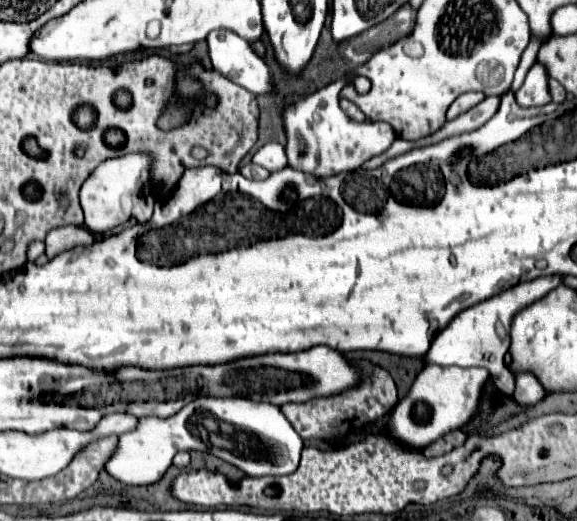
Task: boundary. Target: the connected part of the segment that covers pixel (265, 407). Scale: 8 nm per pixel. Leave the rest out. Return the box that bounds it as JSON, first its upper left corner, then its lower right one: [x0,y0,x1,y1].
[105,395,303,487]

